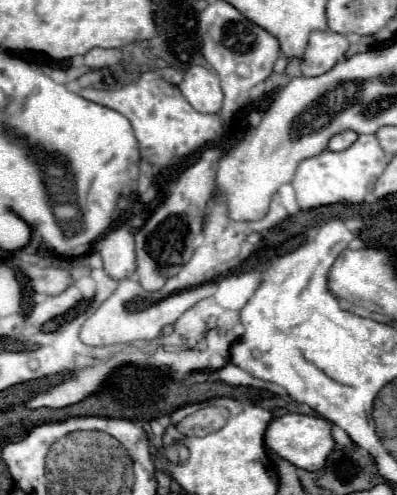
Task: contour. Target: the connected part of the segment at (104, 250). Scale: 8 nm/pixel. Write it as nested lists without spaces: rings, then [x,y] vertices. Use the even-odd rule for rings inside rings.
[[[115,228],[105,234],[99,252],[109,278],[125,280],[135,272],[135,244],[129,228]]]

